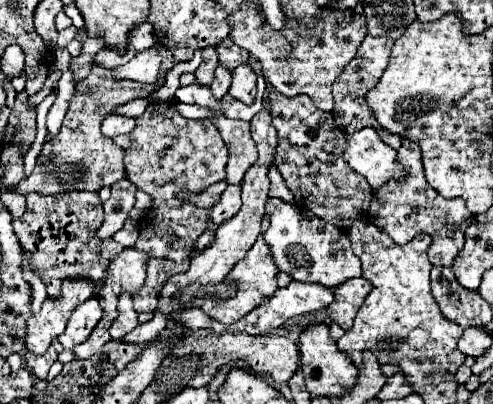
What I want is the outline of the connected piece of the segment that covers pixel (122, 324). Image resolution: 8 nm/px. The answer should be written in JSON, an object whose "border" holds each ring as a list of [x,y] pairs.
{"border":[[[121,293],[119,297],[119,305],[117,305],[117,319],[113,321],[109,333],[113,339],[121,339],[125,333],[129,333],[131,329],[135,329],[139,323],[137,323],[137,313],[133,309],[133,303],[131,303],[131,293]]]}

